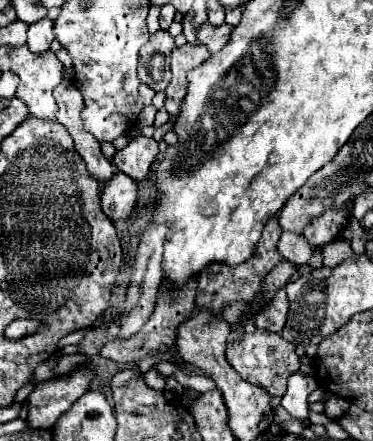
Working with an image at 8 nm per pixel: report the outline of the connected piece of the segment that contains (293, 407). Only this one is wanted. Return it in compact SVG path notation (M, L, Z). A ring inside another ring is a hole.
M292 375L292 379L288 379L288 391L282 397L280 405L294 417L294 419L308 419L310 415L310 403L308 403L308 395L318 387L314 377L306 377L306 375Z

